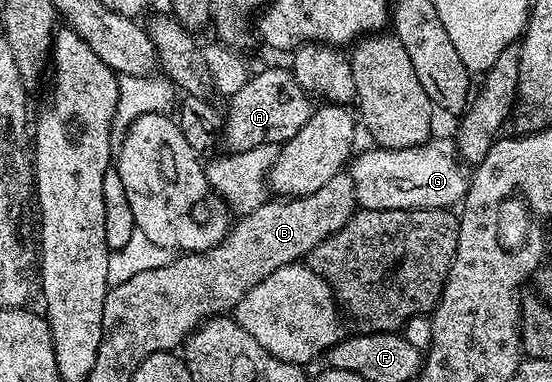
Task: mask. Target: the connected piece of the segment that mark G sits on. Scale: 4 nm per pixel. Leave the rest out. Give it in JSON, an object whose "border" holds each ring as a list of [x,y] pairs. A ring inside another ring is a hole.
{"border":[[[432,136],[423,145],[400,150],[372,149],[364,154],[356,153],[349,162],[355,197],[362,209],[441,210],[454,207],[466,198],[469,170],[461,161],[454,137]]]}

